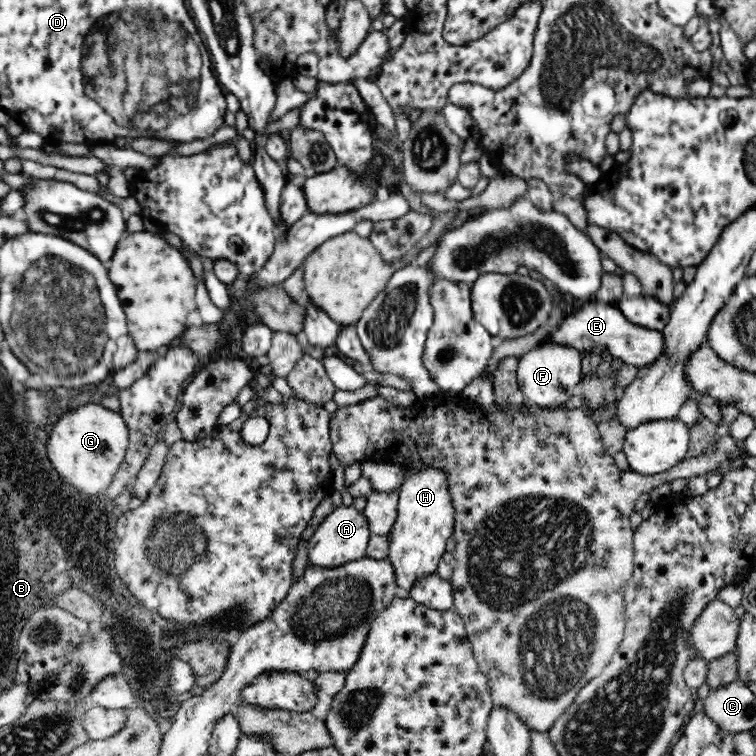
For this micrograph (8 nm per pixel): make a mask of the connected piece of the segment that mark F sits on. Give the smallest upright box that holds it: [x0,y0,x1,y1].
[516,343,581,407]

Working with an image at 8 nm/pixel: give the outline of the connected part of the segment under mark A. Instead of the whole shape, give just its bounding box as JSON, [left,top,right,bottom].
[307,506,371,568]

